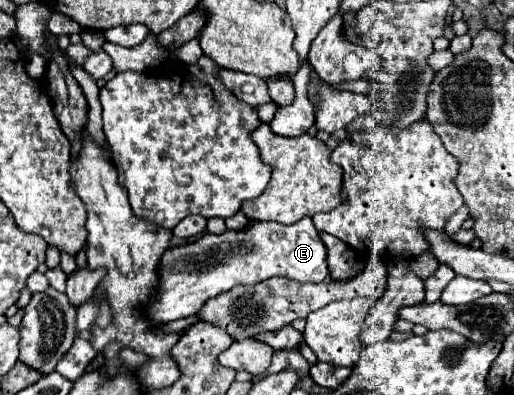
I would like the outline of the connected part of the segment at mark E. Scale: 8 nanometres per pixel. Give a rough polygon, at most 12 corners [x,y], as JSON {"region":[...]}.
{"region":[[310,216],[170,246],[152,322],[192,316],[236,284],[328,278]]}

